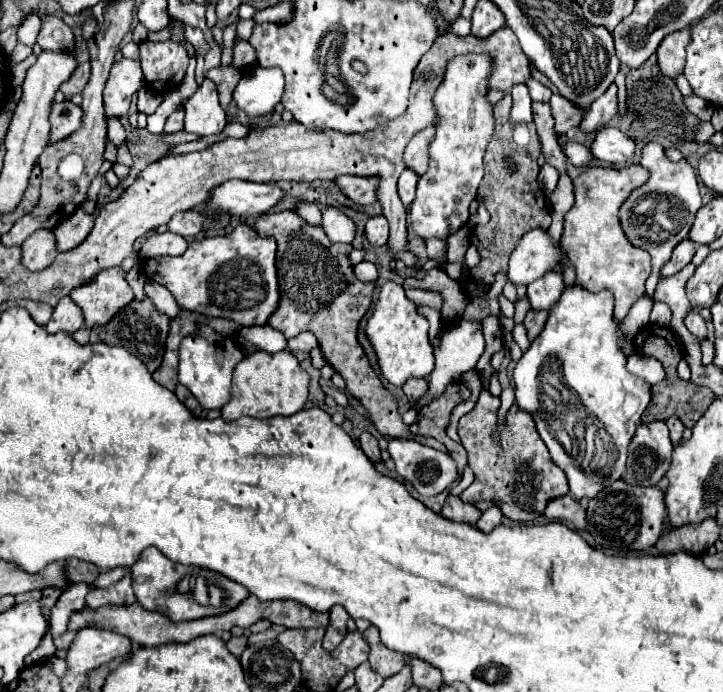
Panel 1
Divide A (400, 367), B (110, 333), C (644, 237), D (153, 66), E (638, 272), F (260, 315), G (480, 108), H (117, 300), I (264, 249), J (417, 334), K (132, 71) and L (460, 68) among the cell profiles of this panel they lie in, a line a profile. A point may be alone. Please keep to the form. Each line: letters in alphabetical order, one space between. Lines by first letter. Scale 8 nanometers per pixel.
A J
B
C
D
E
F I
G L
H
K

